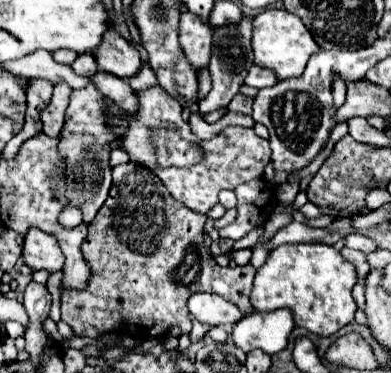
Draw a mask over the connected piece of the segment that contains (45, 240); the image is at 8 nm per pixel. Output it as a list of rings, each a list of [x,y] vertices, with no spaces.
[[[31,227],[25,235],[23,245],[23,261],[33,271],[47,269],[47,271],[59,271],[63,269],[65,257],[57,245],[57,239],[37,227]]]

